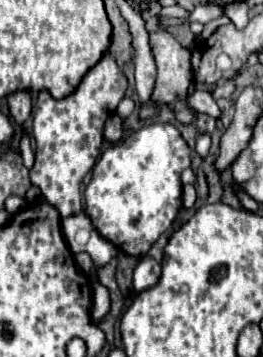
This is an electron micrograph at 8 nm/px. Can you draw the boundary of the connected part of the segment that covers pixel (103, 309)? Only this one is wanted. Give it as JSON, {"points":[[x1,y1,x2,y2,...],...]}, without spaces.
{"points":[[94,283,94,305,92,305,92,319,94,323,100,323,102,317,108,313,110,309,110,297,108,297,108,289,100,283]]}

